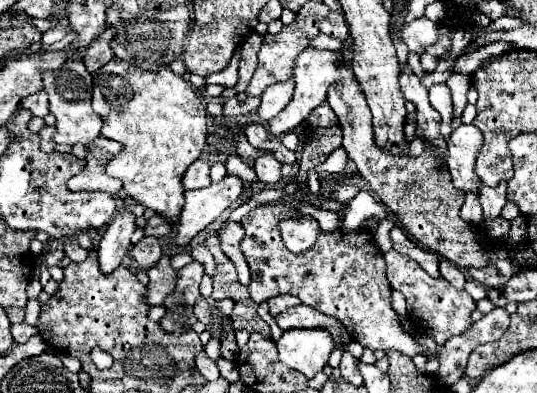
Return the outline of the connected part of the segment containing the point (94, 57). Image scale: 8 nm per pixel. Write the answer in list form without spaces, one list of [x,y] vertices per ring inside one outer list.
[[[107,27],[99,37],[95,37],[95,41],[91,41],[89,47],[85,47],[83,63],[85,63],[87,71],[95,73],[97,69],[101,69],[105,63],[109,63],[113,59],[113,51],[109,45],[113,35],[115,35],[115,27]]]

